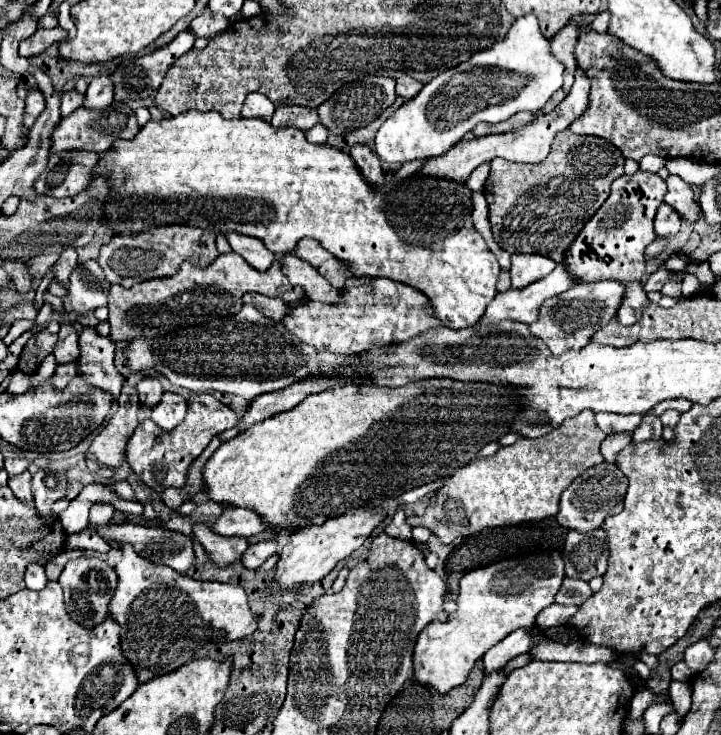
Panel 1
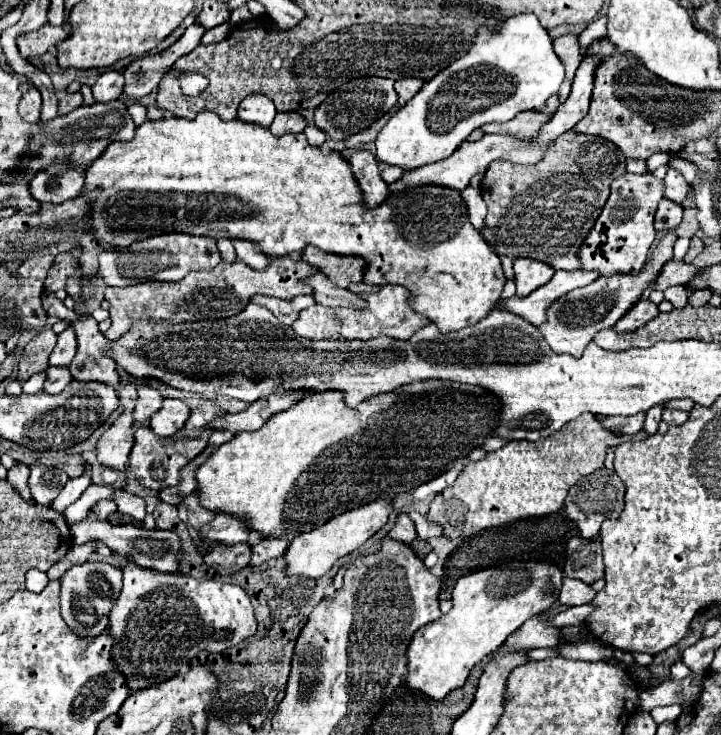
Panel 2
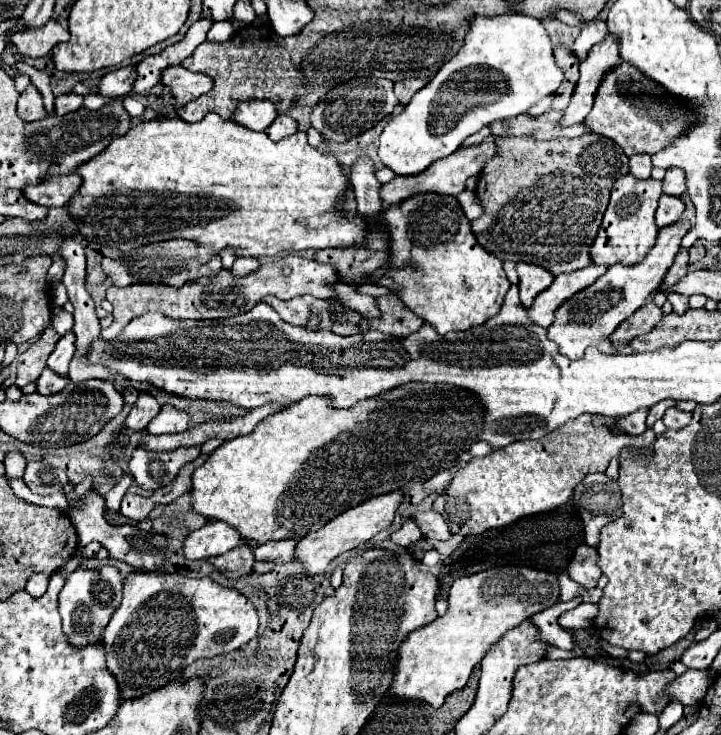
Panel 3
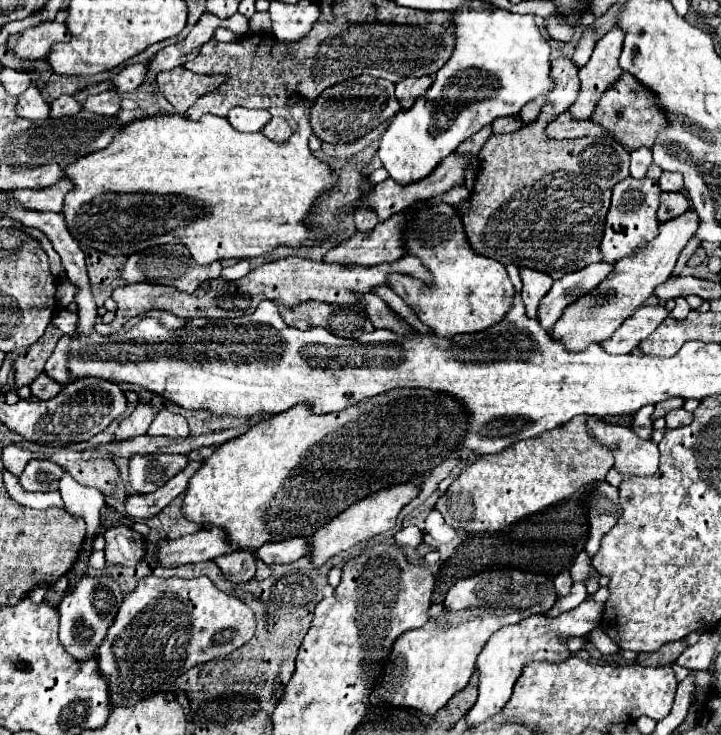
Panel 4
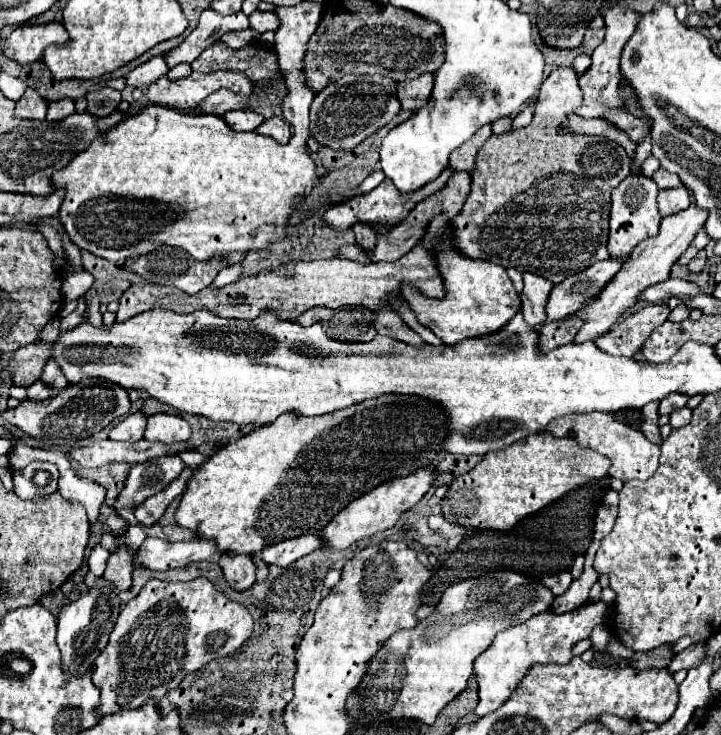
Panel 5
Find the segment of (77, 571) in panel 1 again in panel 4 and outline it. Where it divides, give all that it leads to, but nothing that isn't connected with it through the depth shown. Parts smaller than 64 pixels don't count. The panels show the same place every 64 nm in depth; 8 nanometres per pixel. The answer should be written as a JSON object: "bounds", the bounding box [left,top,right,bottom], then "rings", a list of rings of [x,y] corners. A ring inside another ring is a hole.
{"bounds":[58,576,122,660],"rings":[[[82,576],[82,578],[78,578],[76,584],[74,584],[74,588],[70,588],[70,590],[64,594],[64,598],[62,598],[60,606],[58,606],[58,612],[60,612],[60,642],[62,642],[62,646],[64,646],[76,660],[86,660],[86,658],[90,658],[92,654],[96,654],[96,652],[98,652],[98,646],[102,644],[102,640],[104,640],[104,636],[106,636],[108,626],[112,624],[112,620],[114,620],[114,616],[116,616],[116,612],[118,612],[118,608],[120,608],[120,604],[122,604],[122,590],[120,590],[118,582],[116,582],[112,576],[102,576],[100,580],[98,580],[98,578],[92,578],[92,576]]]}

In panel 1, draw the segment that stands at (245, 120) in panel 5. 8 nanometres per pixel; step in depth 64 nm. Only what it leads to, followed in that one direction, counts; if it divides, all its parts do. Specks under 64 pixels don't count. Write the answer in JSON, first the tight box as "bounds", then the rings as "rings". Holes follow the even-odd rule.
{"bounds":[242,94,276,120],"rings":[[[248,94],[242,106],[242,116],[244,118],[264,118],[270,120],[274,114],[276,106],[262,94]]]}

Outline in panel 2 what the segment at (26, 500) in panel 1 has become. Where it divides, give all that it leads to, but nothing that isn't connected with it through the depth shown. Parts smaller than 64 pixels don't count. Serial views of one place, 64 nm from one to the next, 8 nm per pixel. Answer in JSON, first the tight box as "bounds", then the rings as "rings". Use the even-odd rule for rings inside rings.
{"bounds":[6,462,32,500],"rings":[[[19,462],[14,467],[14,470],[10,470],[10,472],[8,472],[8,478],[6,478],[6,480],[12,484],[12,488],[14,488],[22,498],[26,498],[26,500],[32,499],[28,486],[28,472],[30,472],[30,470],[28,470],[28,466]]]}

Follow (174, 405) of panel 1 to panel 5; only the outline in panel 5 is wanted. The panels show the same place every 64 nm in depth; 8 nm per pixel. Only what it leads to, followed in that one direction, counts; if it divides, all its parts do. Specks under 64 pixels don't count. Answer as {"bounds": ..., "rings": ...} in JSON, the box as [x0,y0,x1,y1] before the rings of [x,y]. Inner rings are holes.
{"bounds":[146,414,190,442],"rings":[[[152,414],[148,418],[146,426],[146,440],[158,440],[158,442],[178,442],[178,440],[188,440],[190,438],[190,426],[188,422],[178,416],[178,414]]]}

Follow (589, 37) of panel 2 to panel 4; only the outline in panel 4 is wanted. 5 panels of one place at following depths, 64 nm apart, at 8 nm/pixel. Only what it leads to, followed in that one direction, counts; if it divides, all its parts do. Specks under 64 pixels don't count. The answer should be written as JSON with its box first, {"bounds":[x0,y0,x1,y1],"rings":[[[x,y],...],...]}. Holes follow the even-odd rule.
{"bounds":[572,36,596,66],"rings":[[[588,36],[578,42],[578,46],[574,50],[574,56],[572,56],[572,60],[576,62],[576,66],[584,66],[590,60],[590,54],[592,54],[594,44],[596,44],[594,38],[588,38]]]}

